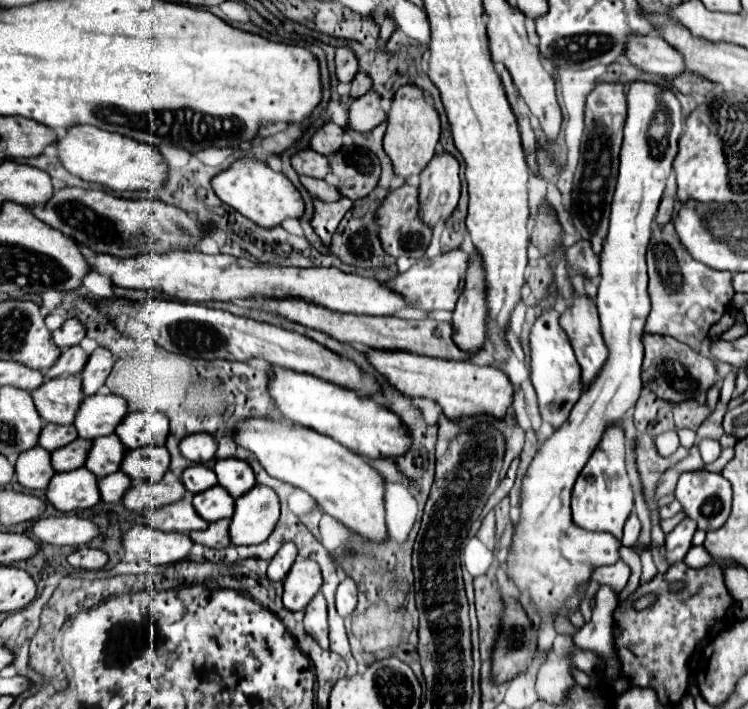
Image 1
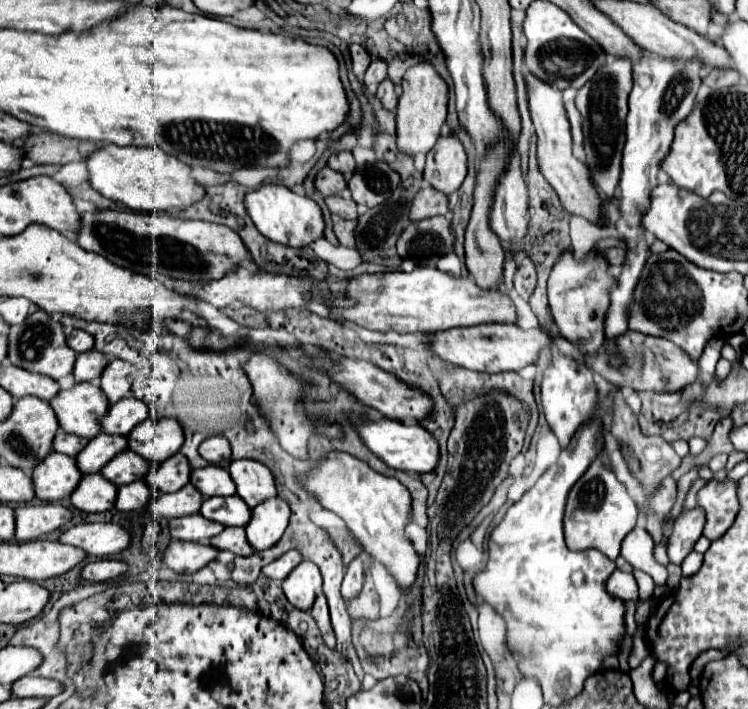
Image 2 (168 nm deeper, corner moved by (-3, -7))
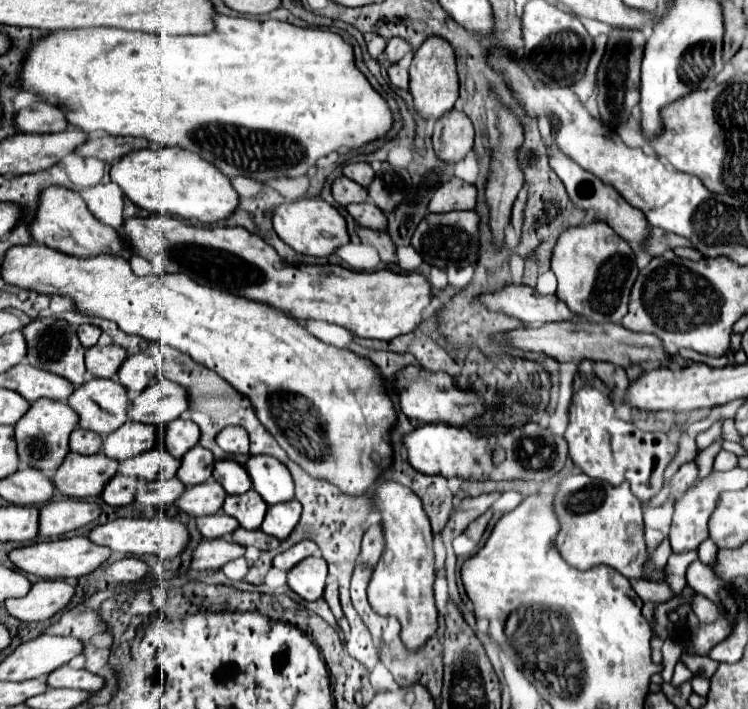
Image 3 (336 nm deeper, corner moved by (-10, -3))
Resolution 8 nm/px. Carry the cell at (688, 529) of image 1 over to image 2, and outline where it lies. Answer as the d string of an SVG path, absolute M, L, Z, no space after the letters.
M701 507L683 511L675 519L673 533L667 543L667 553L669 553L671 563L675 563L675 565L683 563L683 559L693 551L693 545L701 537L703 525L705 525L705 515L703 515Z

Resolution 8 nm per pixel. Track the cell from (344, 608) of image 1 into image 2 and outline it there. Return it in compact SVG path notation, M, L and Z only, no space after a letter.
M355 557L347 565L347 573L345 573L343 587L341 587L343 599L353 599L355 595L359 595L361 587L363 587L363 563L361 563L359 557Z

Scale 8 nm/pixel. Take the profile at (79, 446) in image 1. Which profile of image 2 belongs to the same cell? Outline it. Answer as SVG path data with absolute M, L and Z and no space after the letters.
M99 433L77 455L77 465L83 473L99 473L115 455L123 453L123 449L127 449L127 437L125 435Z

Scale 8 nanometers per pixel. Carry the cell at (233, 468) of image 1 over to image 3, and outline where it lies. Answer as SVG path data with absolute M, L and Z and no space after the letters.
M252 455L244 467L252 479L252 489L268 505L290 501L294 497L292 475L278 459L270 455Z

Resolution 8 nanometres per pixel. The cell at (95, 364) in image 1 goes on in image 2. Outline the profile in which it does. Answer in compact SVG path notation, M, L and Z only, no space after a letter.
M115 359L111 361L107 367L103 367L103 375L99 375L99 379L95 381L79 381L79 383L93 383L93 385L99 385L99 391L102 391L107 395L107 399L111 403L117 403L119 399L127 397L131 393L131 383L137 375L137 367L123 361L123 359Z

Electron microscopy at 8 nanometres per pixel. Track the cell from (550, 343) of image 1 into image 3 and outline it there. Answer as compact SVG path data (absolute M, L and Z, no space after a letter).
M582 383L582 387L574 391L568 415L570 423L564 439L568 441L572 461L582 467L582 473L594 479L610 481L610 485L628 481L632 493L642 503L652 499L662 489L664 469L676 453L676 447L668 443L664 433L646 433L636 429L632 423L622 421L616 415L610 397L592 383Z

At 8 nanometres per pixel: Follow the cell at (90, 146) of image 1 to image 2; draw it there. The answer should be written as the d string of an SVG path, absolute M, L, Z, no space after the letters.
M105 143L87 157L89 183L101 195L127 205L133 211L165 213L171 209L185 211L205 197L205 187L191 177L189 165L163 153L159 147L119 147Z

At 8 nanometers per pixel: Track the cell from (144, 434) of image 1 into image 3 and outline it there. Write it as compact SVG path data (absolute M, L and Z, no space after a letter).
M174 419L166 425L164 433L162 433L162 443L164 449L174 455L174 457L182 457L190 447L194 447L200 439L200 429L194 421L190 419Z

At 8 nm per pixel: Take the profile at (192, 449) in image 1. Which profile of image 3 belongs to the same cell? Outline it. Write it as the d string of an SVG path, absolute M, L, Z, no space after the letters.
M224 427L218 435L216 435L216 443L230 455L238 455L238 453L248 453L248 435L242 427Z

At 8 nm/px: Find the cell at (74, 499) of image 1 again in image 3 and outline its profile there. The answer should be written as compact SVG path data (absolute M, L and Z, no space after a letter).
M114 475L102 489L100 493L100 499L106 503L106 505L114 505L114 507L120 507L120 505L128 505L132 503L134 499L134 491L136 491L136 479L130 479L130 477L124 477L124 475Z

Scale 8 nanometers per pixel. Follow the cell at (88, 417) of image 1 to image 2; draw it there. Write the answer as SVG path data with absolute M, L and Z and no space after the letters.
M123 397L119 403L109 407L109 413L101 419L101 429L109 435L127 435L149 419L151 407L137 397Z

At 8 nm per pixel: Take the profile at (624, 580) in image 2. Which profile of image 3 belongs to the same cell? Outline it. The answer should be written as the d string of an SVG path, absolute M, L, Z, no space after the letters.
M630 579L630 585L638 593L638 597L644 599L644 601L662 603L662 601L668 601L668 599L674 597L666 583L652 583L652 581L646 581L646 579Z

